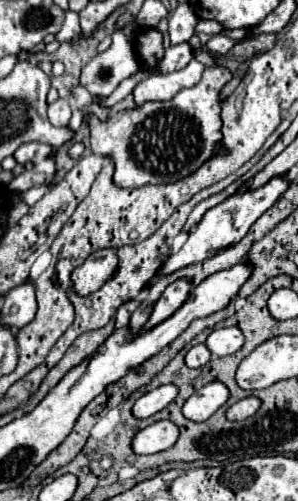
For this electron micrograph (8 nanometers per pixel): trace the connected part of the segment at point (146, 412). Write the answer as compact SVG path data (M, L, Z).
M154 388L136 400L132 414L136 418L148 418L148 416L164 410L176 398L176 394L178 394L176 388Z

